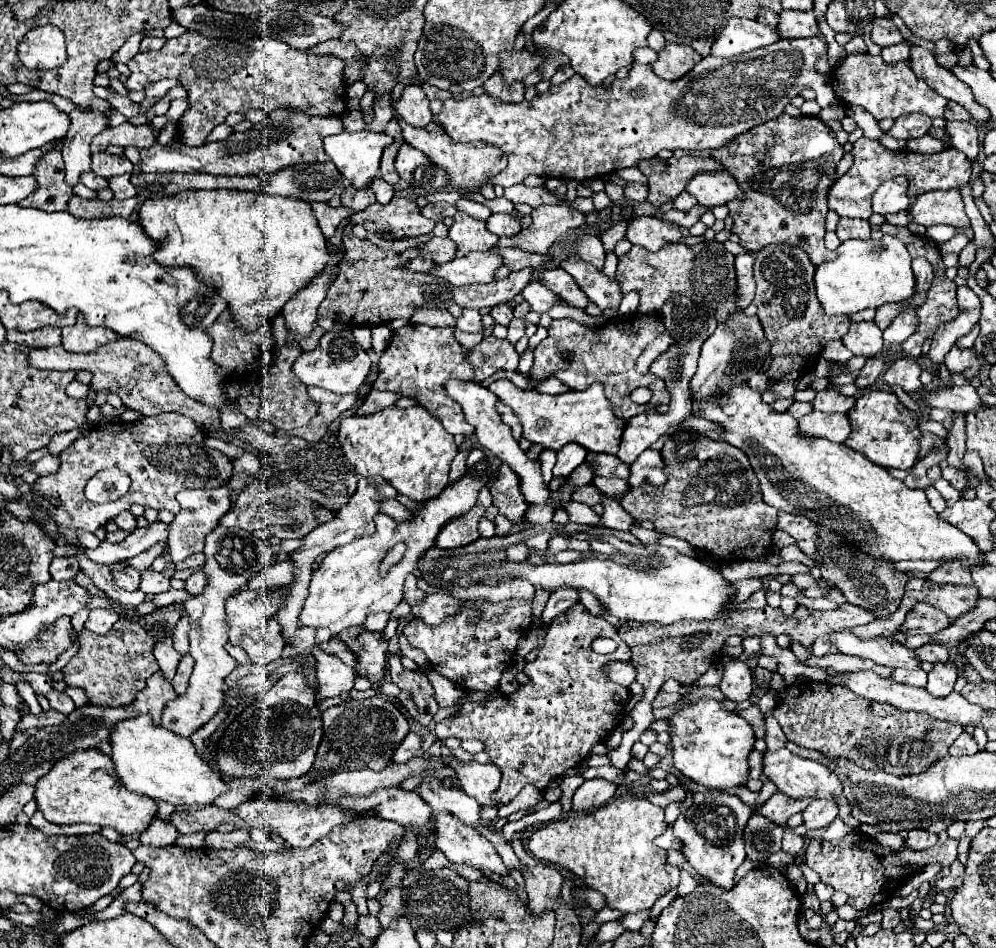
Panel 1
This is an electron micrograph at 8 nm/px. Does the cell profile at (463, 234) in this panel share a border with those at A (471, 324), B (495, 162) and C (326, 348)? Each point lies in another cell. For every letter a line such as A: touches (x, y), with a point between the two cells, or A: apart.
A: apart
B: apart
C: apart

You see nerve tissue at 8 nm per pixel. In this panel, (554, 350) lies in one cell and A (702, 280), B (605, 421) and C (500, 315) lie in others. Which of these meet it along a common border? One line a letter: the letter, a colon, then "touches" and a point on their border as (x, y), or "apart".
A: touches (647, 314)
B: touches (606, 396)
C: apart

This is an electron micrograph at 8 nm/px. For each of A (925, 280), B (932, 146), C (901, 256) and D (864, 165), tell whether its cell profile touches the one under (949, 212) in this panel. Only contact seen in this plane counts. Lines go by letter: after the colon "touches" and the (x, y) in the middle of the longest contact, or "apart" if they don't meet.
A: apart
B: apart
C: apart
D: touches (935, 189)

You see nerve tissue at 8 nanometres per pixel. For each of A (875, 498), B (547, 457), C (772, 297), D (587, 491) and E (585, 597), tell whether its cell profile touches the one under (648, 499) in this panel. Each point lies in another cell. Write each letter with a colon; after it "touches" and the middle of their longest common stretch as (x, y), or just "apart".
A: touches (753, 473)
B: apart
C: apart
D: apart
E: apart

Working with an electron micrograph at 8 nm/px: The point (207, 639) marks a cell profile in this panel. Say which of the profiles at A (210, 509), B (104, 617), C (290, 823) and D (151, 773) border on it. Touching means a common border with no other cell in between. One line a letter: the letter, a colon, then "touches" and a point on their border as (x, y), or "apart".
A: touches (206, 537)
B: apart
C: apart
D: touches (173, 732)

